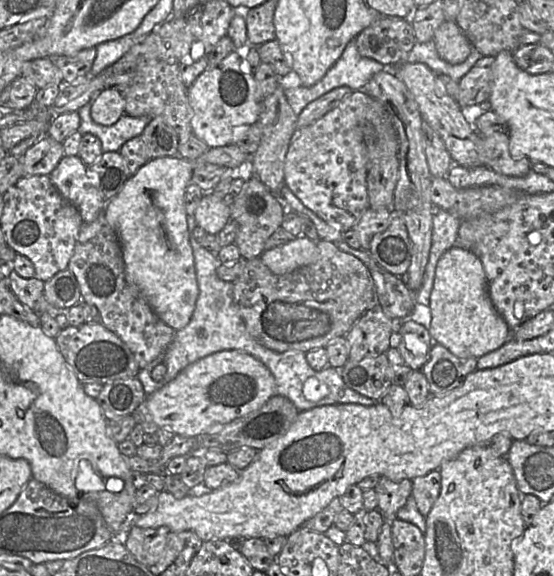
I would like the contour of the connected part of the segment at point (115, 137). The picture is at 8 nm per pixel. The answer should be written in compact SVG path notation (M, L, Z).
M91 102L78 110L80 125L77 131L81 134L92 133L96 135L102 145L102 151L119 151L129 139L141 135L146 125L153 117L133 117L124 113L118 121L111 126L95 123L90 115Z

